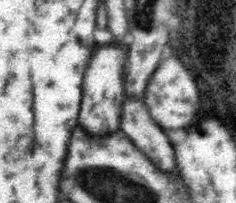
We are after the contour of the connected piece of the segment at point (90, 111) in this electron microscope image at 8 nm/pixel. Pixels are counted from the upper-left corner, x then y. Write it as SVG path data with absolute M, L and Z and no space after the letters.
M114 40L113 42L102 44L93 51L88 67L83 75L82 103L78 115L78 124L80 124L86 132L90 132L92 136L98 136L99 139L102 139L102 136L113 134L115 131L120 130L121 103L125 90L124 73L127 69L128 55L128 41L120 44L120 42Z

